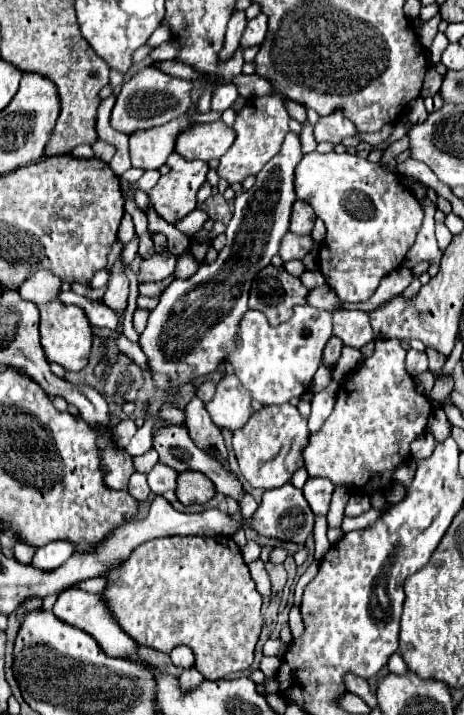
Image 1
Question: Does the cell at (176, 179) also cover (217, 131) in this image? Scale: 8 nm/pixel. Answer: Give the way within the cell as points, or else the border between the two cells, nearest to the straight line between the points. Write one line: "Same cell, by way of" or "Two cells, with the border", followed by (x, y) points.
Two cells, with the border (174, 151), (177, 154), (179, 154), (179, 156), (182, 156), (185, 160), (202, 160), (207, 162)

